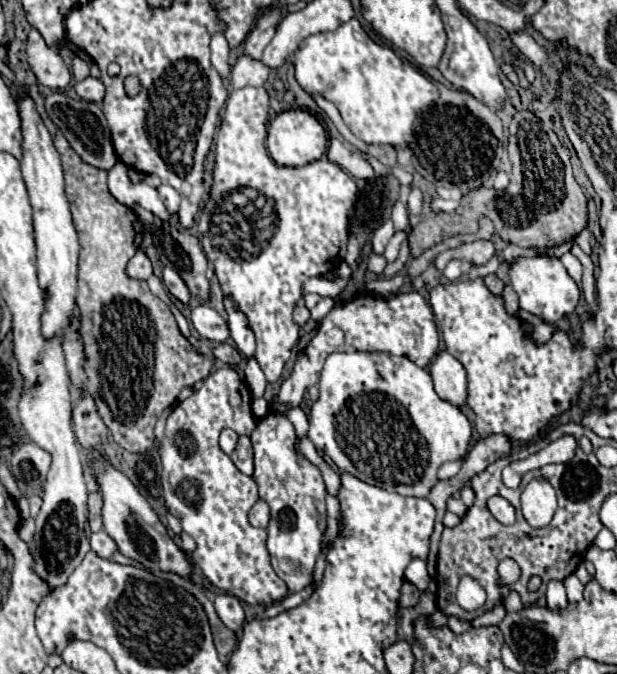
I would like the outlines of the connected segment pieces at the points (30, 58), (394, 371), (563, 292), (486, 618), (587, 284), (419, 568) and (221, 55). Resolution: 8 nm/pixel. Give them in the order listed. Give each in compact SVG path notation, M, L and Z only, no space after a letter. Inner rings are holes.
M35 28L27 38L27 62L37 76L37 84L43 84L51 90L61 90L71 80L71 72L63 64L59 52L51 50Z
M335 352L325 360L319 380L319 400L311 408L309 438L341 470L367 484L401 492L403 496L425 498L437 482L437 468L445 462L465 458L471 424L459 408L445 404L433 390L425 368L415 366L407 356L387 352Z
M533 256L533 258L517 258L511 262L511 286L519 294L519 304L523 310L541 316L547 322L557 322L565 314L571 314L579 302L579 286L567 274L565 266L555 256Z
M501 602L501 604L495 606L493 610L485 612L485 614L479 616L479 618L475 618L471 624L473 624L475 628L479 628L479 626L497 626L497 624L503 620L503 616L505 616L505 608L503 608L503 602Z
M573 244L571 248L571 254L579 258L579 262L583 264L583 280L581 280L581 290L583 290L583 296L587 300L587 304L591 306L593 312L597 312L597 300L595 300L595 278L593 278L593 260L577 246Z
M413 560L405 568L405 580L411 582L413 586L417 586L419 592L427 592L429 590L429 576L427 576L425 562L423 560Z
M223 34L213 36L211 40L211 64L215 66L215 70L219 72L219 76L227 78L231 72L231 66L227 64L227 56L229 56L229 46Z

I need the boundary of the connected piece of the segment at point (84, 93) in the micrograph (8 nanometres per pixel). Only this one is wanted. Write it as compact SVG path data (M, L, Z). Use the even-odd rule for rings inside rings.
M85 78L83 82L77 82L75 84L75 92L87 100L87 102L103 102L103 96L105 96L105 86L101 80L97 78Z

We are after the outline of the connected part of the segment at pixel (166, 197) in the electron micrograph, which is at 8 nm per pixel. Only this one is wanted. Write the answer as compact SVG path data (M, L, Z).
M161 184L157 190L159 190L159 196L161 196L165 208L169 210L169 214L177 214L177 208L179 208L181 196L177 196L177 192L175 192L173 188L169 188L167 184Z

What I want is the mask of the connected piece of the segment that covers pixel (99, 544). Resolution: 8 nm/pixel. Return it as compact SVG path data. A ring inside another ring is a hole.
M101 530L101 532L91 534L91 550L99 558L111 558L115 554L115 550L117 550L117 544L105 530Z

